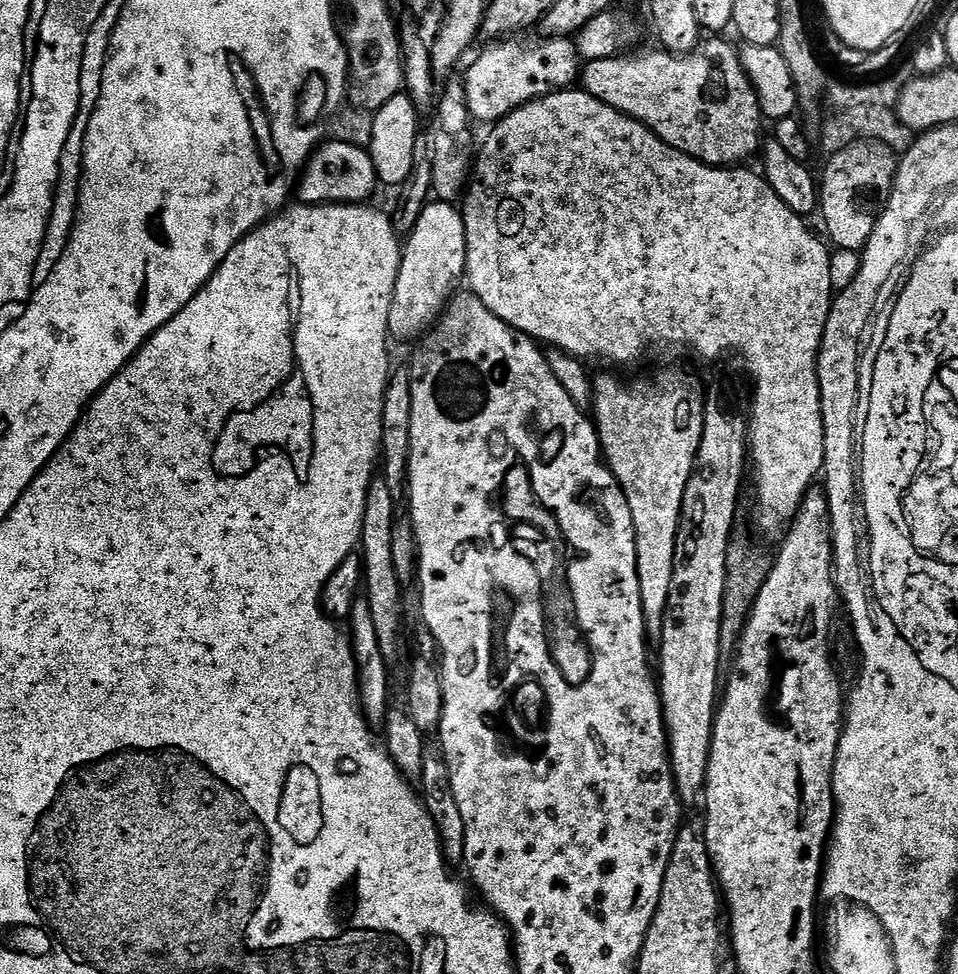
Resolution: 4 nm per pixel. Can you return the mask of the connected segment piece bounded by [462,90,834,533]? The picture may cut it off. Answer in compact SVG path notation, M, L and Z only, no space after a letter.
M565 90L556 92L553 96L543 96L540 100L535 100L529 104L523 104L518 110L514 110L506 118L502 118L491 129L492 132L478 148L478 155L474 160L474 175L471 177L467 186L466 195L462 200L462 213L465 222L466 254L465 266L467 268L466 284L476 297L502 322L506 322L511 328L516 328L523 332L525 336L531 336L533 340L541 345L551 346L553 349L569 352L570 355L578 359L591 362L591 360L605 360L608 364L636 364L651 348L656 348L659 344L665 344L668 348L689 348L692 352L697 352L704 360L720 360L727 352L737 352L742 359L748 363L748 368L752 371L751 383L754 385L754 395L750 400L750 431L748 434L748 443L750 445L750 472L756 475L756 502L760 509L756 512L757 524L766 532L783 533L796 519L804 497L809 490L817 483L818 477L824 470L824 419L822 418L822 402L820 401L820 383L818 382L818 370L816 363L820 357L820 347L822 338L826 330L828 315L832 309L834 291L832 292L832 256L828 253L829 245L823 239L819 240L810 229L807 228L805 217L799 216L774 190L768 185L767 180L759 171L747 172L744 166L717 166L715 164L703 164L701 160L695 160L694 157L686 155L684 152L674 150L666 142L662 142L649 130L644 124L639 124L634 118L623 116L618 110L614 110L609 104L603 104L598 98L594 98L589 92L583 90Z

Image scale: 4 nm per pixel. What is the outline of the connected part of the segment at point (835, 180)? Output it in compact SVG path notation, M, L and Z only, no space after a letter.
M859 139L840 152L827 157L824 176L819 177L820 207L824 224L828 227L827 239L833 245L852 252L863 249L872 237L876 221L880 219L882 205L887 201L896 182L898 156L884 143L873 139Z

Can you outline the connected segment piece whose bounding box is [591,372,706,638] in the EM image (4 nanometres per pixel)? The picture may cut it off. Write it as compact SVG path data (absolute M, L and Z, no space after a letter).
M668 372L653 384L623 384L616 376L596 376L591 411L596 412L594 423L600 435L603 459L616 475L630 502L636 530L638 550L638 584L642 590L644 621L649 637L662 634L664 612L670 602L670 582L674 582L676 565L676 535L684 510L684 495L692 472L696 469L696 455L704 433L704 405L706 392L692 376Z

